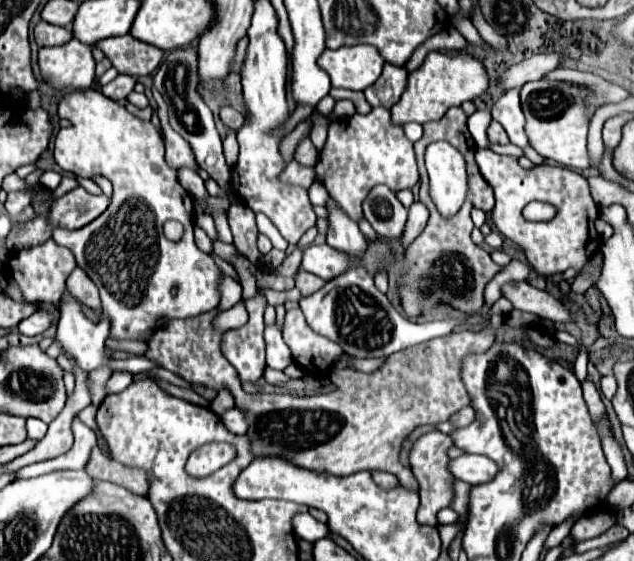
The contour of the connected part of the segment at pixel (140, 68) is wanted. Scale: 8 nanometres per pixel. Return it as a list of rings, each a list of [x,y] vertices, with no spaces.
[[[133,35],[103,39],[97,43],[97,47],[103,49],[119,73],[129,73],[133,77],[151,75],[165,55],[163,49],[139,41]]]

